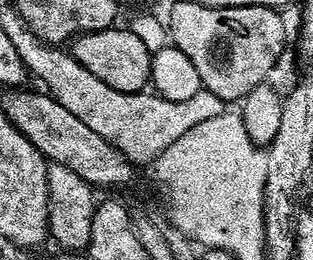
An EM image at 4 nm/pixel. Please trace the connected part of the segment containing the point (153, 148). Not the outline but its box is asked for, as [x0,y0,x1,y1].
[19,39,220,165]

